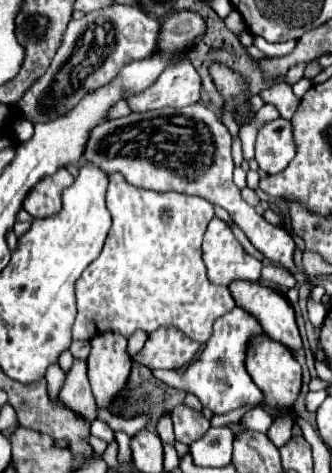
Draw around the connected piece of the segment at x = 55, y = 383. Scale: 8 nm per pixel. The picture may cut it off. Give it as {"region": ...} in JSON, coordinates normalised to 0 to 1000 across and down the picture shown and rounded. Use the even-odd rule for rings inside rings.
{"region":[[[160,767],[160,776],[136,789],[136,801],[142,801],[142,810],[148,810],[148,831],[166,839],[166,835],[178,835],[178,822],[184,822],[184,814],[190,814],[190,797],[196,797],[196,789],[178,780],[178,767]]]}

